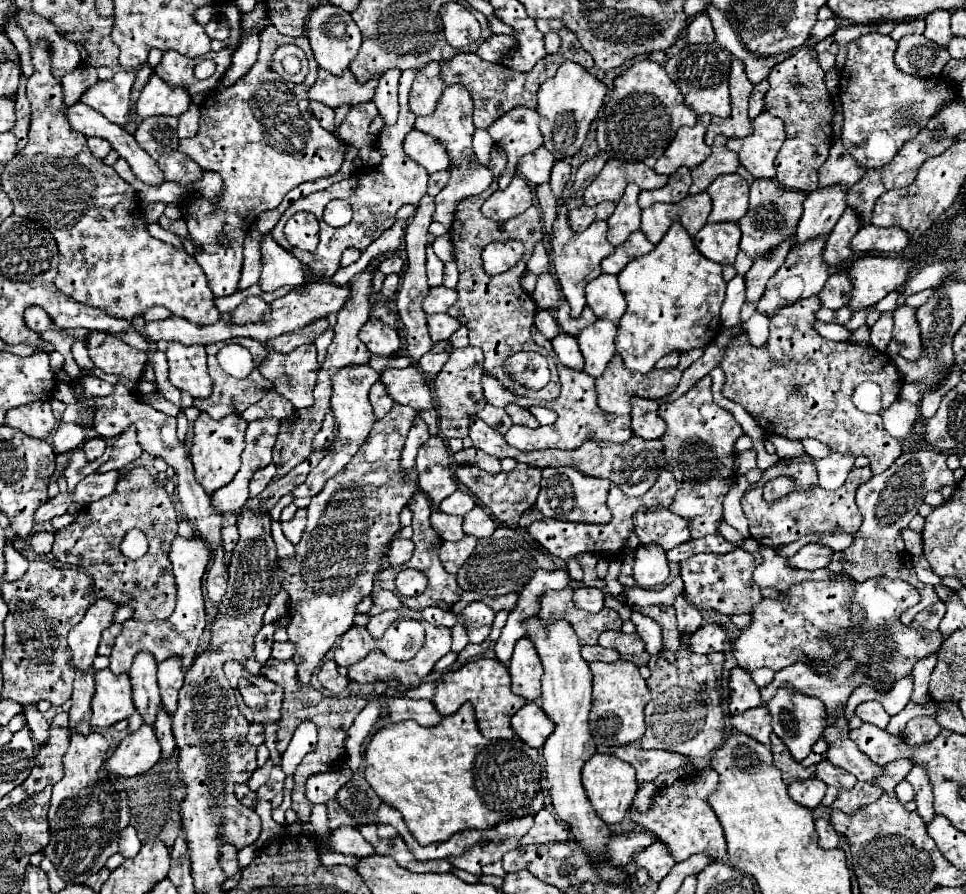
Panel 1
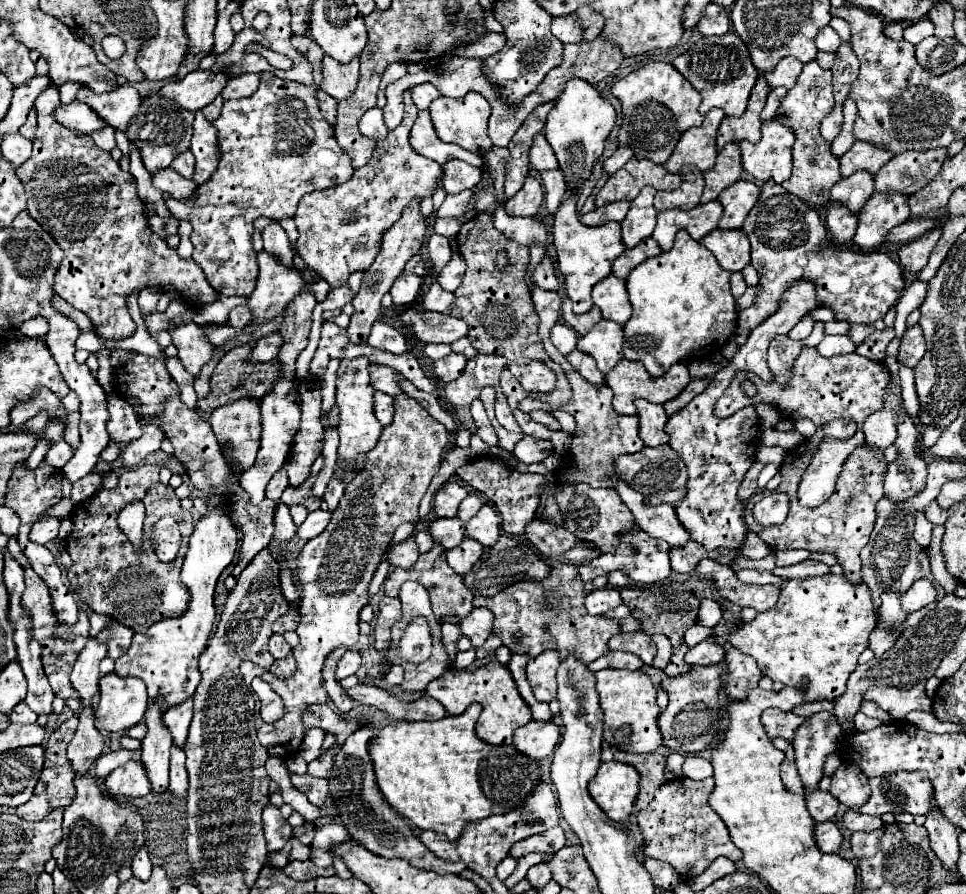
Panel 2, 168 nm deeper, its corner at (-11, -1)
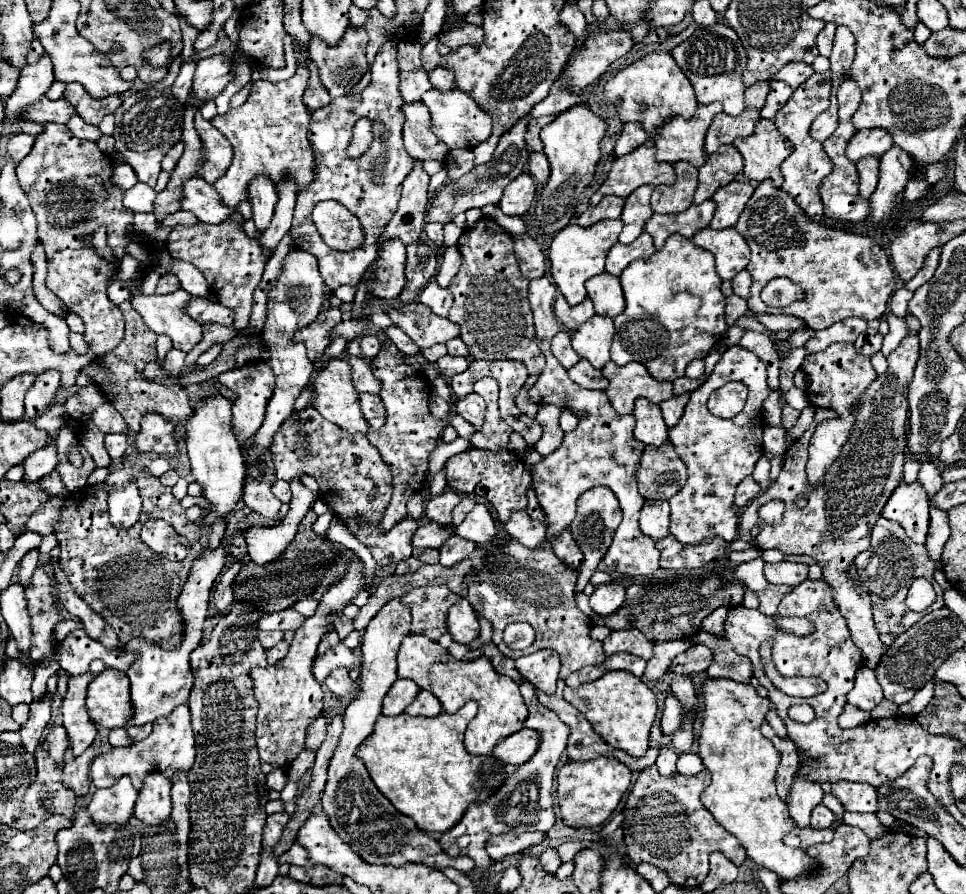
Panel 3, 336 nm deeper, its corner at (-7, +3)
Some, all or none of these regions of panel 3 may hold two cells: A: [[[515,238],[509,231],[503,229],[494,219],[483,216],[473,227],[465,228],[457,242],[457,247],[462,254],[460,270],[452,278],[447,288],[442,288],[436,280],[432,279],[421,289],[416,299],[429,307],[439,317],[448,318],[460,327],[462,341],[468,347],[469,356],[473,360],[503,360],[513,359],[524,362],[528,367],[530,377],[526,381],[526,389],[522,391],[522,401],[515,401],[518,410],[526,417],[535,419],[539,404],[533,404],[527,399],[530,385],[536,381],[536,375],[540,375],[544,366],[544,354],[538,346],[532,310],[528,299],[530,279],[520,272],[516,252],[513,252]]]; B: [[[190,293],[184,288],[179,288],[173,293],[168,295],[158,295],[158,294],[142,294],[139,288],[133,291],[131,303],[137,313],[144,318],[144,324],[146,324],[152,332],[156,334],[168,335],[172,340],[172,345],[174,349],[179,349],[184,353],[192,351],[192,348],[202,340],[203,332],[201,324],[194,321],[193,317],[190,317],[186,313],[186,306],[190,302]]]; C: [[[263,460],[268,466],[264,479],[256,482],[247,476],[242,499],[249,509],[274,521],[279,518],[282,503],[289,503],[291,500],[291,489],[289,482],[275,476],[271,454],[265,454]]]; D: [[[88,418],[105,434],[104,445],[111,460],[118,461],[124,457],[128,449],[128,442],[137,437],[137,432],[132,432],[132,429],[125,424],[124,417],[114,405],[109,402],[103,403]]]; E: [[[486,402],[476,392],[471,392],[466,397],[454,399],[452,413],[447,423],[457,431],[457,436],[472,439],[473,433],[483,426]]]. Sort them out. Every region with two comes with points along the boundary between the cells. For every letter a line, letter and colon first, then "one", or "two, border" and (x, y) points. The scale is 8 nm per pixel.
A: two, border (447, 288), (452, 296), (452, 303), (447, 317)
B: one
C: two, border (277, 478), (270, 484), (270, 490), (282, 502)
D: two, border (105, 434), (123, 433), (131, 439)
E: two, border (452, 411), (457, 412), (477, 429)

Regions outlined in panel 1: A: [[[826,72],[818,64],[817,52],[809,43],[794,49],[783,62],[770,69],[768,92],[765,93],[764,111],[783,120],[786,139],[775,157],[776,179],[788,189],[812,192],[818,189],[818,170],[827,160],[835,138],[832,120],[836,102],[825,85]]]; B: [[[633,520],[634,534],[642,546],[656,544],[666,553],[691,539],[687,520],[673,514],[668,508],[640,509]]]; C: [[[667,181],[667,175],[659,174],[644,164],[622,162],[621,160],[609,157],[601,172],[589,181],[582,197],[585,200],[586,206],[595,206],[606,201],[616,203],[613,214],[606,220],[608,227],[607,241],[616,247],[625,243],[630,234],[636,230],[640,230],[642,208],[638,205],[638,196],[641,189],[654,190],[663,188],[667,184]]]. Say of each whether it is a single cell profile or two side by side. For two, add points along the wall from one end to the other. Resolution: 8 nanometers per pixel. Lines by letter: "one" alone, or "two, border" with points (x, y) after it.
A: one
B: one
C: two, border (640, 189), (633, 182), (630, 182), (624, 188), (622, 195), (616, 203)

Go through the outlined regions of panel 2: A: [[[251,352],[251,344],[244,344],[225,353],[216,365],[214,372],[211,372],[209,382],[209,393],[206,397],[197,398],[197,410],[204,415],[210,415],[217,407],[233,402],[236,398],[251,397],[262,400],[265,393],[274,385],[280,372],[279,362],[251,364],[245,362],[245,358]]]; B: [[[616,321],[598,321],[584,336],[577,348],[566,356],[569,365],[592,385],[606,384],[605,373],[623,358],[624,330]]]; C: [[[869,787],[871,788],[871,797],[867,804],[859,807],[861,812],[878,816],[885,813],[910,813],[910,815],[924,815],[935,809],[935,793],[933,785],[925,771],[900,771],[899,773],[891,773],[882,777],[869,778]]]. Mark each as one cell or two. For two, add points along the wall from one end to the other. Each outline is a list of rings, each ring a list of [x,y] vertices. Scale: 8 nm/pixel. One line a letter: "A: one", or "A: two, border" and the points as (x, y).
A: one
B: two, border (576, 348), (588, 354), (604, 374)
C: one

